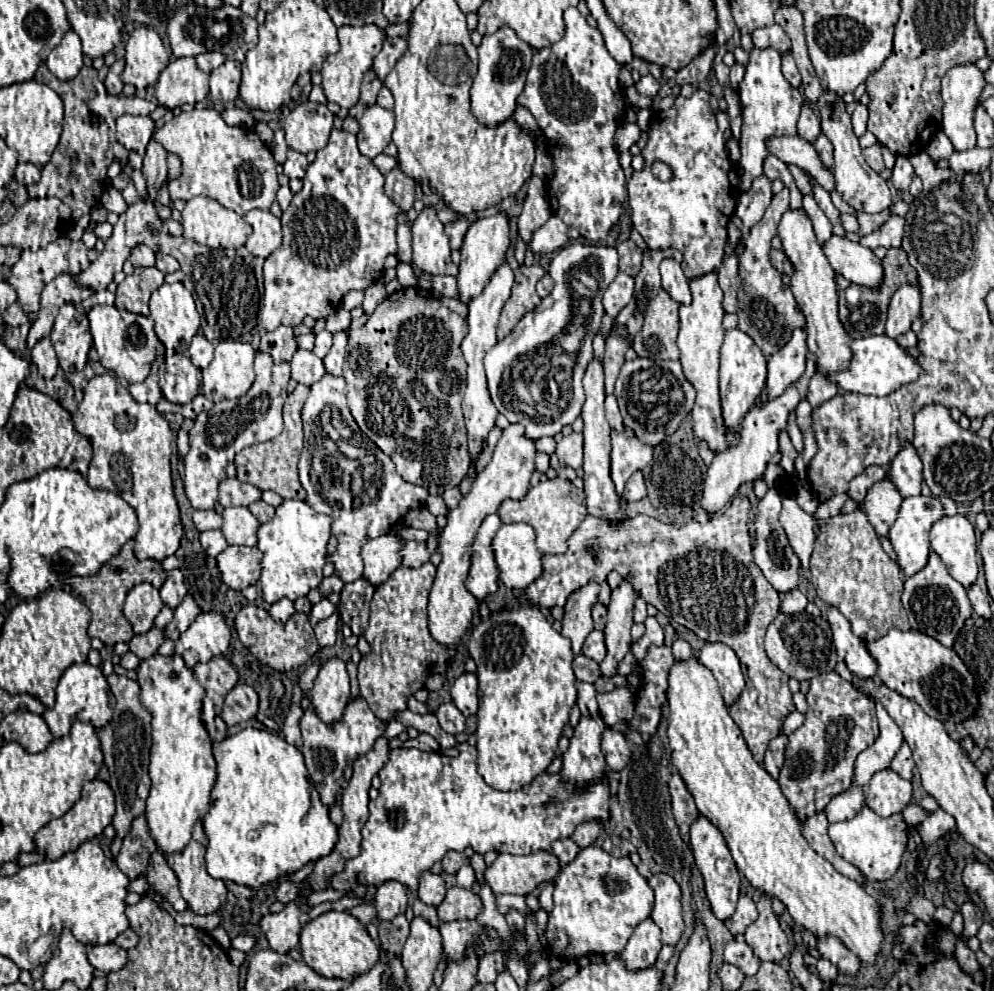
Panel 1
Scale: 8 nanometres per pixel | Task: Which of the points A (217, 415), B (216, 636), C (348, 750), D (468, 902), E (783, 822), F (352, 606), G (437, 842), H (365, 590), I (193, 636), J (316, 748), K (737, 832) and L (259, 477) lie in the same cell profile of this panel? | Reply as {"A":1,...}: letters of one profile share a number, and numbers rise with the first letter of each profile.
{"A":1,"B":2,"C":3,"D":4,"E":5,"F":6,"G":7,"H":6,"I":2,"J":3,"K":5,"L":8}

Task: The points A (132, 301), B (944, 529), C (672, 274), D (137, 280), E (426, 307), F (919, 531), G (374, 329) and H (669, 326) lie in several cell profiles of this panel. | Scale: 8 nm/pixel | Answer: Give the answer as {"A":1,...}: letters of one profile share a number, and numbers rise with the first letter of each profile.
{"A":1,"B":2,"C":3,"D":1,"E":4,"F":5,"G":4,"H":6}

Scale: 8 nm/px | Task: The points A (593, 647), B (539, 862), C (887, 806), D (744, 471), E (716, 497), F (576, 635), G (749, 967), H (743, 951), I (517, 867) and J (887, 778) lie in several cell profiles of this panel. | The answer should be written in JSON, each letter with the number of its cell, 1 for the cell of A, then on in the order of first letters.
{"A":1,"B":2,"C":3,"D":4,"E":4,"F":5,"G":6,"H":6,"I":2,"J":3}

